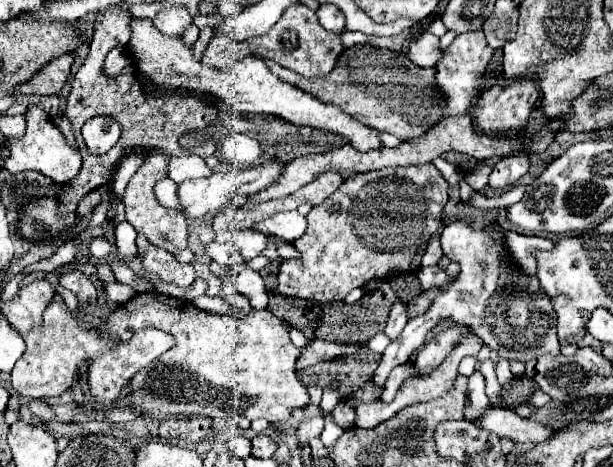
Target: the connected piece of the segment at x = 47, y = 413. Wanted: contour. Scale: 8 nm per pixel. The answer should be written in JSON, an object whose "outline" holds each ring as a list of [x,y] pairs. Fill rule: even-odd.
{"outline":[[[30,400],[26,406],[28,406],[28,410],[30,410],[34,416],[38,416],[38,418],[42,418],[42,420],[54,418],[54,412],[50,410],[50,406],[48,406],[44,400]]]}

